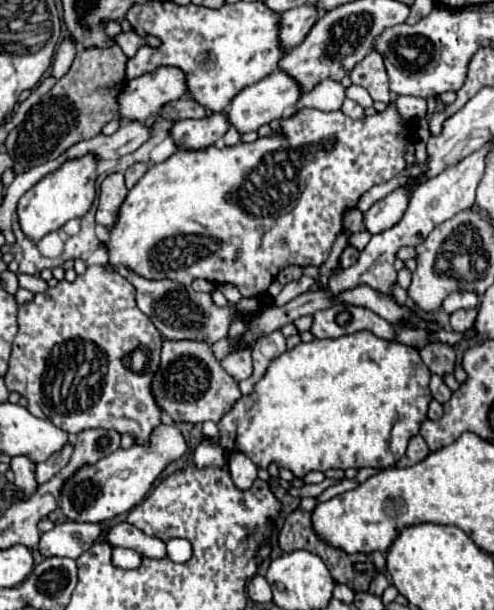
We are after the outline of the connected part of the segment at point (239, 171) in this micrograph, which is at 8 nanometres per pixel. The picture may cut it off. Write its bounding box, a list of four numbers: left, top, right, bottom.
[103,102,413,298]

